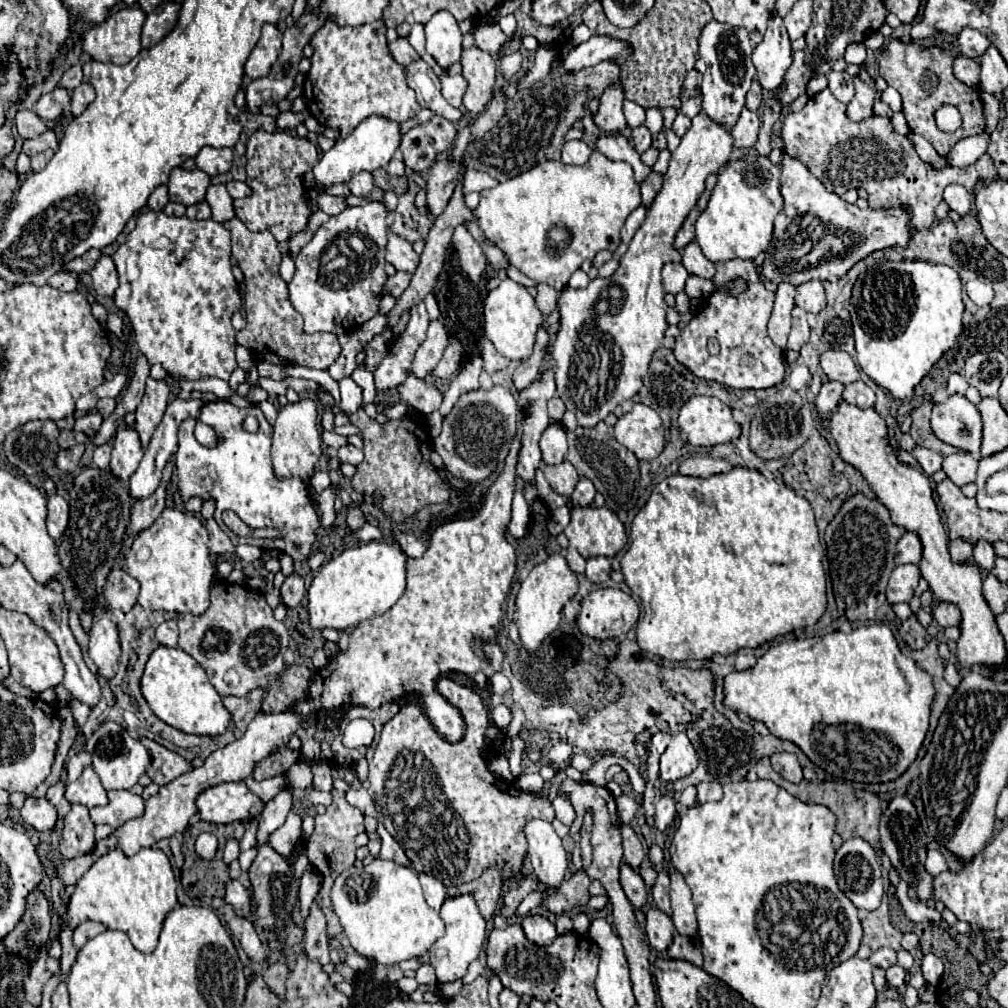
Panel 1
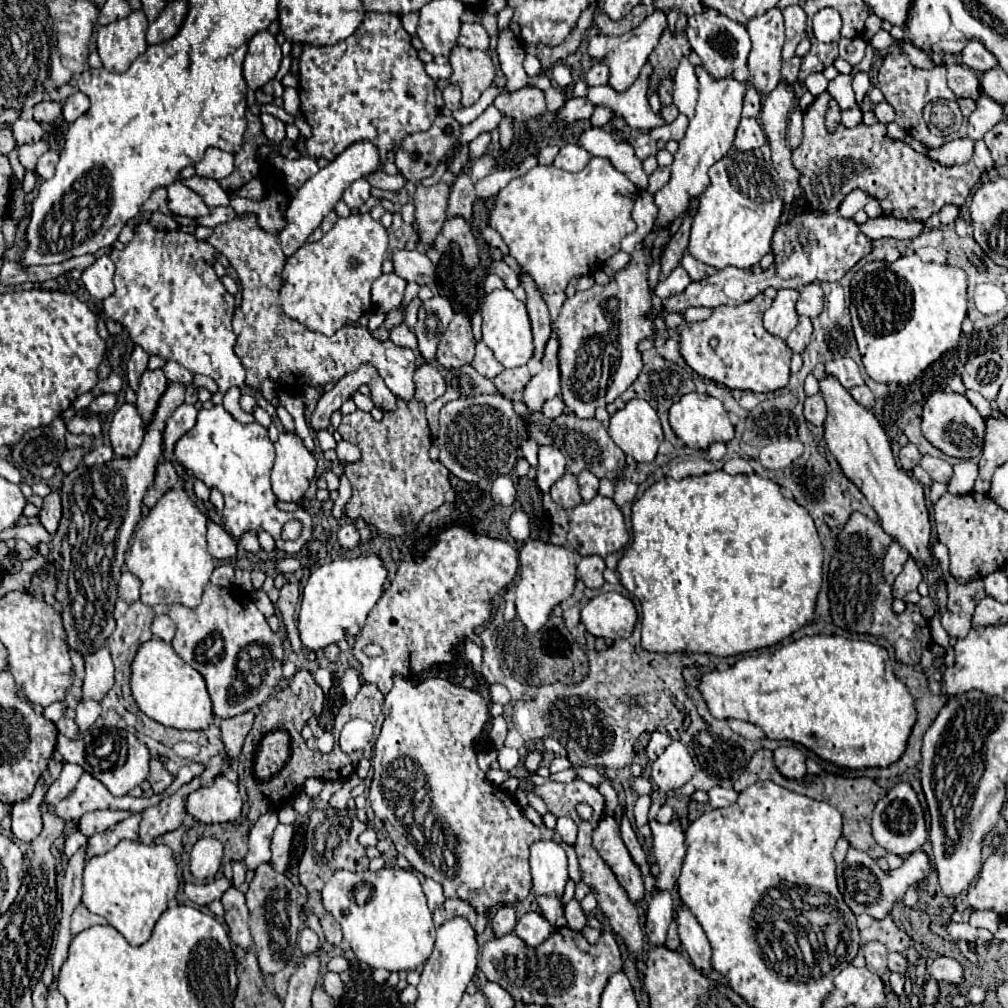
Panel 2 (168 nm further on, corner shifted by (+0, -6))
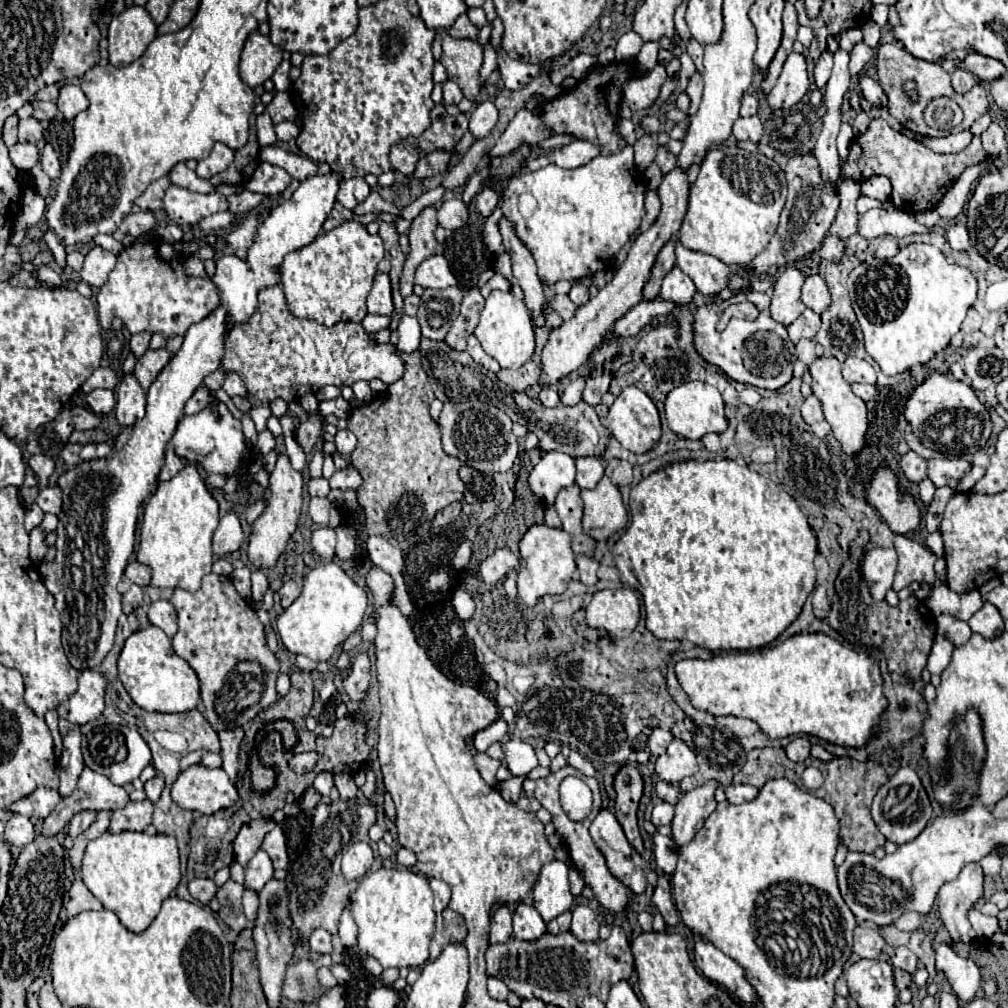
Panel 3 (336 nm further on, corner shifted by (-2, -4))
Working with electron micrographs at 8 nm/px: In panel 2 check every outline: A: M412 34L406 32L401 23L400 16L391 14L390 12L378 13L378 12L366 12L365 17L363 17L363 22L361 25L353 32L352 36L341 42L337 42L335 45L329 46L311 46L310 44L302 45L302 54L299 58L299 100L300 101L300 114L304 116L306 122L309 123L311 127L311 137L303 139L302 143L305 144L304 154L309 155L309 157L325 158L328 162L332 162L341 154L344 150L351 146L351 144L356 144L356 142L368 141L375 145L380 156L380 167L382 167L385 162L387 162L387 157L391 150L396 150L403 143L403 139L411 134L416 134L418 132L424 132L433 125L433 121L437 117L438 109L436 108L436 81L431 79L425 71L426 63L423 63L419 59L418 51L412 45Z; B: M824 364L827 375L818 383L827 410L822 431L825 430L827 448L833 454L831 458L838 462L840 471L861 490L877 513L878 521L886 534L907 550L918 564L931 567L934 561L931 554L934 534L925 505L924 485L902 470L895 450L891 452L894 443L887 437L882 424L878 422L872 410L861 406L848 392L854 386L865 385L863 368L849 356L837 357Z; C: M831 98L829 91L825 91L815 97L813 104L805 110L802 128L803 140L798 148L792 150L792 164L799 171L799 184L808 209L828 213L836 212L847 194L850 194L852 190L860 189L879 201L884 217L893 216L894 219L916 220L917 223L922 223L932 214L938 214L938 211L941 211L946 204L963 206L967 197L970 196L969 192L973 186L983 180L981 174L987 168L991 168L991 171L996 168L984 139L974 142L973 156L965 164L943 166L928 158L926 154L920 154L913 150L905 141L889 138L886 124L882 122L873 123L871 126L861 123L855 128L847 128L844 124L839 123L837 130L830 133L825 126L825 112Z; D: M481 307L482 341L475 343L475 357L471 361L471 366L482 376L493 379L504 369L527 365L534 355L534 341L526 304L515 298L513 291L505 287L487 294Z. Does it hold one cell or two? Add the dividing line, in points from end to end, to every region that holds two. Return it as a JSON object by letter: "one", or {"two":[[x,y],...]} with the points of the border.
{"A":"one","B":{"two":[[827,374],[832,375],[848,390]]},"C":"one","D":{"two":[[481,341],[493,354],[504,368]]}}

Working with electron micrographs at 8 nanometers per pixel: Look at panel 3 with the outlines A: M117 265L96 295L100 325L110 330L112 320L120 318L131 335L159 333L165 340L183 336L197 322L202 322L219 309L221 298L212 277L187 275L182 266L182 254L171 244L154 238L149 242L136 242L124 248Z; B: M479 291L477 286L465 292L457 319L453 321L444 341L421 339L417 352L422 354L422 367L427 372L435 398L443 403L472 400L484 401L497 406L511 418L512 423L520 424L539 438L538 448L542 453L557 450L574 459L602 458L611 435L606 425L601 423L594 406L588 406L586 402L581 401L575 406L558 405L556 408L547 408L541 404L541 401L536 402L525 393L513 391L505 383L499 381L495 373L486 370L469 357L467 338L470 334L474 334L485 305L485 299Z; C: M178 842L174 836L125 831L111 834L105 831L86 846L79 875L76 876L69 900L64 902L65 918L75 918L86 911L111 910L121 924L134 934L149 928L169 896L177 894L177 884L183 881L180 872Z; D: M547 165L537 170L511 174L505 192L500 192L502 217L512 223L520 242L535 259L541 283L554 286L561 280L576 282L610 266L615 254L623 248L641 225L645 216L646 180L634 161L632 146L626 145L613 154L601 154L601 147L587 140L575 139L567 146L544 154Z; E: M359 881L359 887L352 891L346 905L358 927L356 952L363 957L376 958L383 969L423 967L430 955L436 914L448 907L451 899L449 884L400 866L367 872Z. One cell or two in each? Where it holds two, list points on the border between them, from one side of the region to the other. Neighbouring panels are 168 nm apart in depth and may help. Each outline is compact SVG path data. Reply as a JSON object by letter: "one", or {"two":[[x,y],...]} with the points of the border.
{"A":"one","B":{"two":[[444,340],[449,347],[458,351],[466,351]]},"C":{"two":[[78,875],[89,891],[103,908]]},"D":{"two":[[601,154],[596,155],[582,165],[572,168],[561,167],[555,163],[547,164]]},"E":{"two":[[429,878],[428,886],[433,894],[433,908],[436,913]]}}

